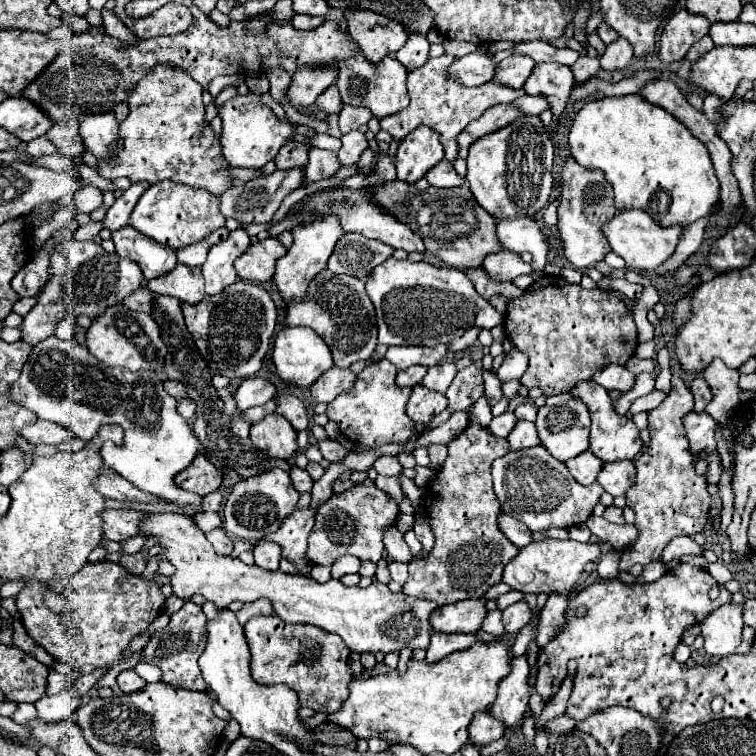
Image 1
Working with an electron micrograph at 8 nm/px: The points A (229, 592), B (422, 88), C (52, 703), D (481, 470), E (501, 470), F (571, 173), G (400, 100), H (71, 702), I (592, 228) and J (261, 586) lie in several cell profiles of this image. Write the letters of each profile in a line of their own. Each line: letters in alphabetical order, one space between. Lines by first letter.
A J
B
C H
D
E
F I
G

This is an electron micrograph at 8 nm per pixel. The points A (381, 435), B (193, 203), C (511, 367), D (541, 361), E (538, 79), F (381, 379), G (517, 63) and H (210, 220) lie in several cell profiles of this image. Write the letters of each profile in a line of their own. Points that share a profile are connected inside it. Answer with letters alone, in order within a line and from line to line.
A F
B H
C
D
E
G

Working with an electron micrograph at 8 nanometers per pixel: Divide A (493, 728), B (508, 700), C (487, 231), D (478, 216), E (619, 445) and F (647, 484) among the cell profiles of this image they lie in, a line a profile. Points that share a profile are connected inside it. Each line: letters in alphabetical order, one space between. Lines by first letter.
A
B
C D
E
F

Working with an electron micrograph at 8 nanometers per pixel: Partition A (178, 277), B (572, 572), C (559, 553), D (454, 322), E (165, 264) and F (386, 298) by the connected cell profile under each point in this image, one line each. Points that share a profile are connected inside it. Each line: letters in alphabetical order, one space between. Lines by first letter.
A
B C
D F
E

